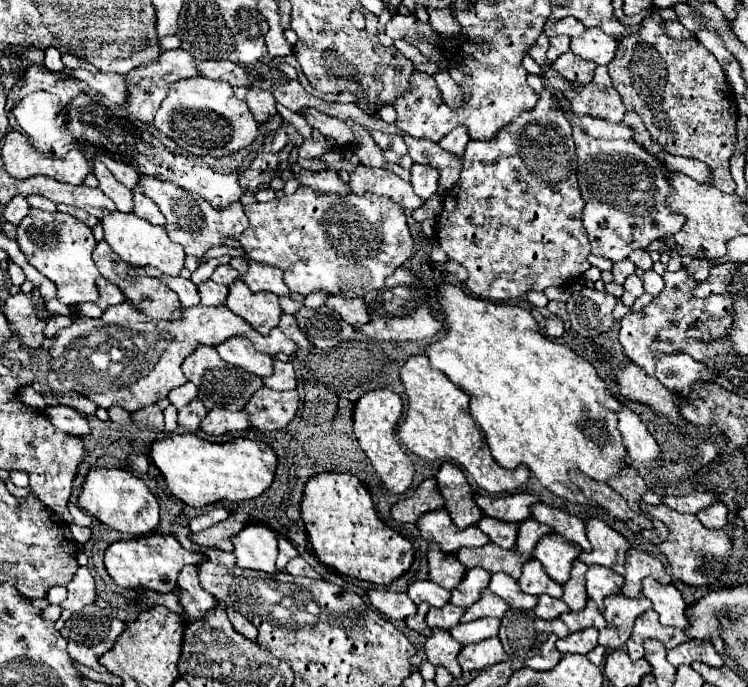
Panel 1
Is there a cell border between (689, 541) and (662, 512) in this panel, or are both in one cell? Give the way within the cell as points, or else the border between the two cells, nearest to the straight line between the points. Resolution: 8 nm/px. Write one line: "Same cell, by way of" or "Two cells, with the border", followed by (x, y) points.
Same cell, by way of (677, 528)

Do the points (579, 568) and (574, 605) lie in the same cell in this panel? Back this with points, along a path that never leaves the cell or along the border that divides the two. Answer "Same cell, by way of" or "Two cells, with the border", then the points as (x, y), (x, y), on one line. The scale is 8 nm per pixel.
Same cell, by way of (572, 602)

